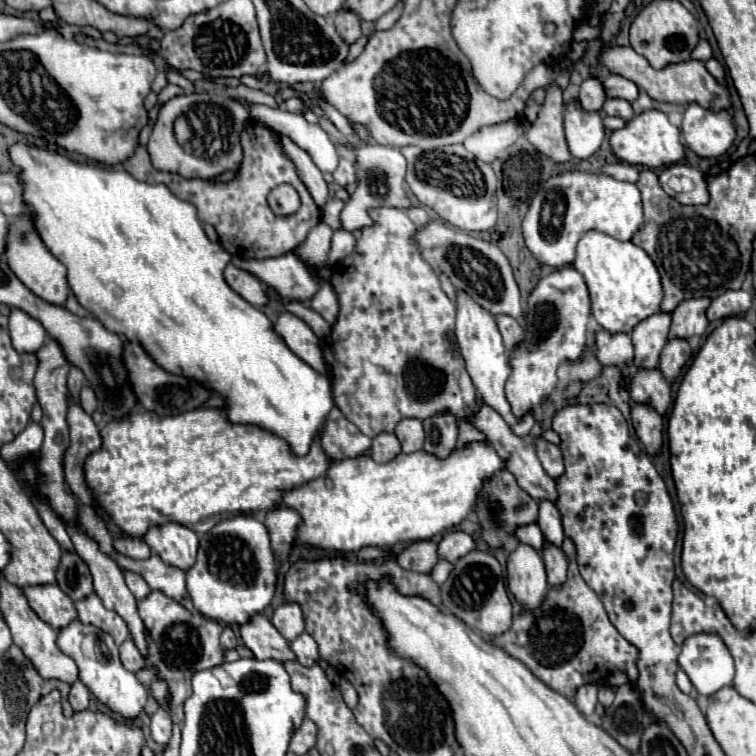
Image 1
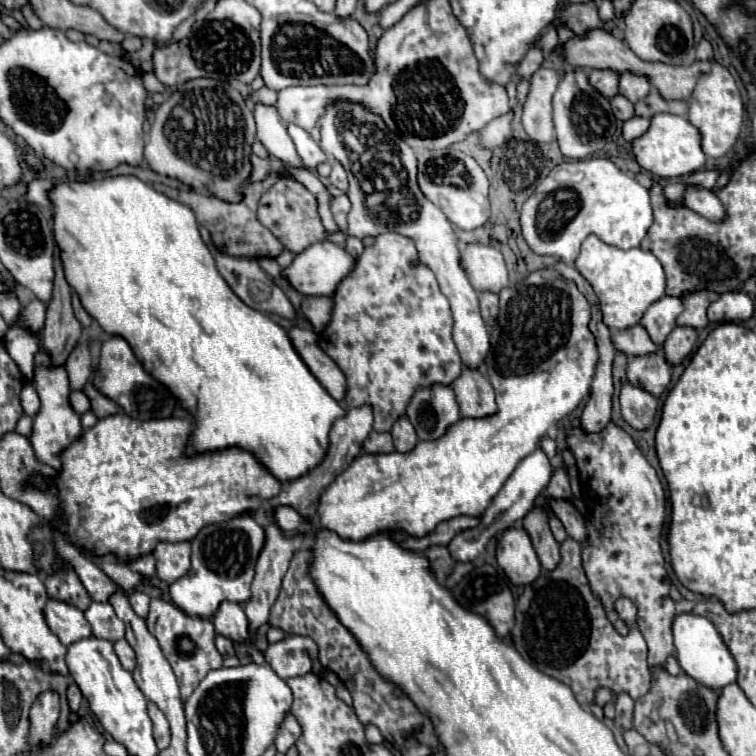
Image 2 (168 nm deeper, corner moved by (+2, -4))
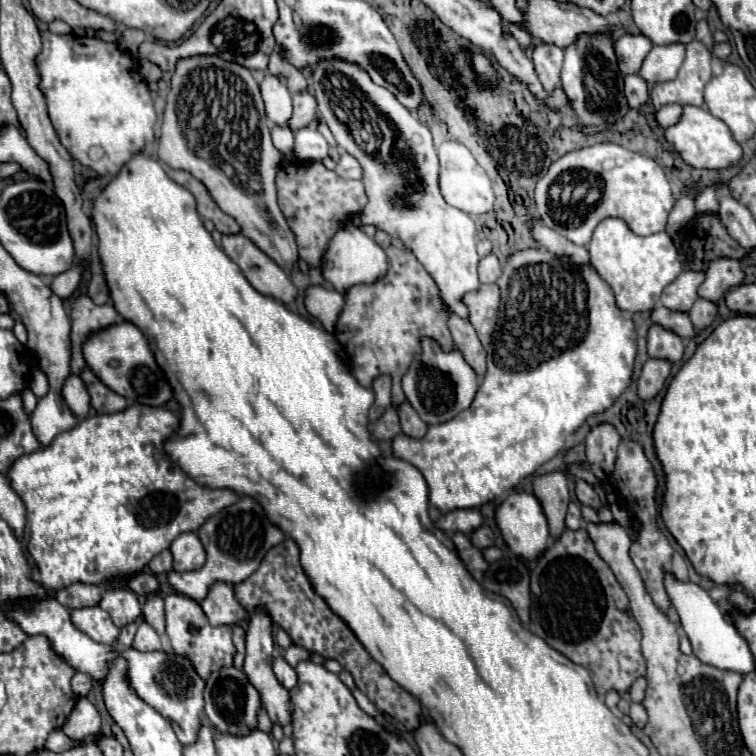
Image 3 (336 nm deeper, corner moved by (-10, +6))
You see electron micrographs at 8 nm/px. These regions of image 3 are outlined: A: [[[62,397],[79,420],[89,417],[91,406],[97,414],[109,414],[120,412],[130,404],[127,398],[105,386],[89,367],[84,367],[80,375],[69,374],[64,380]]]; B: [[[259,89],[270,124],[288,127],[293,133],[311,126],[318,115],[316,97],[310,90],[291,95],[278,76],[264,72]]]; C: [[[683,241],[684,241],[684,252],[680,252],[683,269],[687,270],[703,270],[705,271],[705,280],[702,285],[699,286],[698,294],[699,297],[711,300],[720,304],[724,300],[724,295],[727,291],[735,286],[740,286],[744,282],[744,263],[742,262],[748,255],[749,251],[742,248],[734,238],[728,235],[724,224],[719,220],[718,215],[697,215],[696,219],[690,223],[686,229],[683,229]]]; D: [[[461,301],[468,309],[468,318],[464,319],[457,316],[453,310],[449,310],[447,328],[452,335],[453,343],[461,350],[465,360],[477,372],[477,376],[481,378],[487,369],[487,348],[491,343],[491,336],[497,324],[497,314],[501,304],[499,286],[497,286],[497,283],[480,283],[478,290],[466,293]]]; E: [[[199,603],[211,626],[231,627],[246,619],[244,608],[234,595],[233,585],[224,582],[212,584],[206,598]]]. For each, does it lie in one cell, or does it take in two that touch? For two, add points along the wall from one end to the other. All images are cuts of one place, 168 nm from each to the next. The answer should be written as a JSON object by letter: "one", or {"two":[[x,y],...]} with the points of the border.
{"A":{"two":[[79,375],[78,377],[85,387],[91,405]]},"B":{"two":[[292,95],[292,110],[287,120],[288,126]]},"C":{"two":[[742,260],[734,257],[717,256],[704,270]]},"D":{"two":[[467,318],[481,343],[486,348]]},"E":"one"}

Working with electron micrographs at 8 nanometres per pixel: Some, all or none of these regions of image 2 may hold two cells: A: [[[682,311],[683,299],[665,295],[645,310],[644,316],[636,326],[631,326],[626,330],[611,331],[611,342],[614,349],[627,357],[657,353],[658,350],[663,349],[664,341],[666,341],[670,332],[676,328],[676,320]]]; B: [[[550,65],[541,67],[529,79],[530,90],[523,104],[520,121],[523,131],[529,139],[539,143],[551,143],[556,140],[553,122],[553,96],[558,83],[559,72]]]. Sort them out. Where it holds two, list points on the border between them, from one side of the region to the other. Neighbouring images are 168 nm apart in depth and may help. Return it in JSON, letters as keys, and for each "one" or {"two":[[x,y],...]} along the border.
{"A":{"two":[[640,323],[649,336],[658,349]]},"B":"one"}

